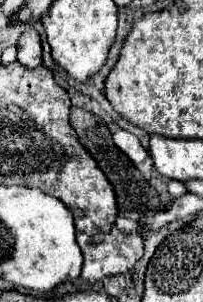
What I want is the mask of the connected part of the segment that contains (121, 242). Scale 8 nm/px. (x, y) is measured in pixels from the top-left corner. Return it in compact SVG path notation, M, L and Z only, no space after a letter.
M113 225L109 233L99 233L87 239L83 239L83 233L77 233L77 243L85 259L81 271L85 281L125 273L143 255L141 235L123 235L117 225Z

